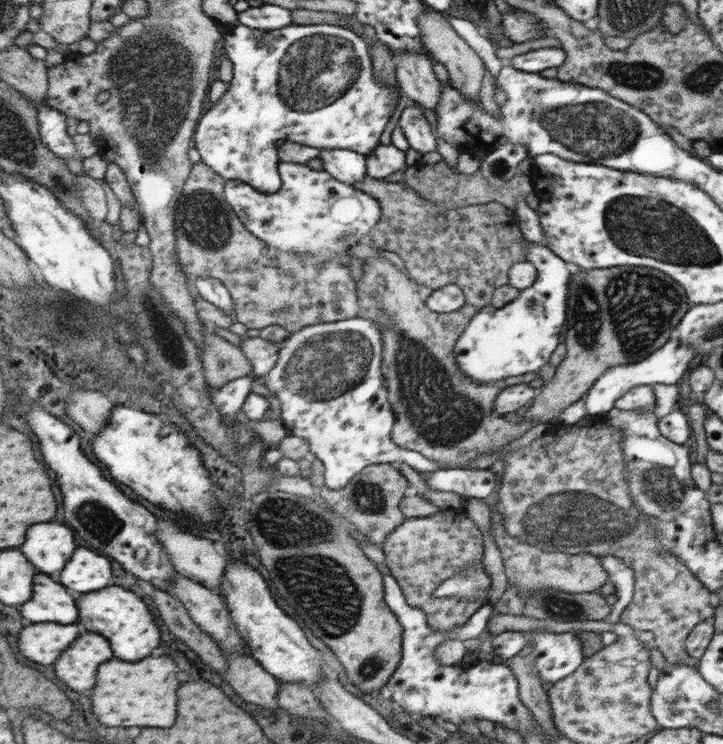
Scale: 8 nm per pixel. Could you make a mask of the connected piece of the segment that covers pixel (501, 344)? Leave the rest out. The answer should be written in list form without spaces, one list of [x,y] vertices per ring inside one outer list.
[[[525,237],[522,243],[526,247],[526,261],[532,262],[539,271],[538,280],[502,308],[481,307],[455,345],[455,361],[476,384],[486,386],[526,372],[536,372],[550,360],[554,348],[561,343],[560,337],[564,336],[562,326],[566,322],[572,267],[548,246],[529,242]]]

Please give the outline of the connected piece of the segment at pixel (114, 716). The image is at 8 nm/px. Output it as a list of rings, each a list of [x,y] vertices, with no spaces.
[[[168,656],[146,658],[144,662],[108,662],[100,668],[100,686],[94,694],[96,712],[106,726],[170,728],[178,718],[180,668]]]

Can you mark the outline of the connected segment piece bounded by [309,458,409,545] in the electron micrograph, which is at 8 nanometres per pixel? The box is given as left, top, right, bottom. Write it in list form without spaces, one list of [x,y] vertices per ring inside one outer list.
[[[313,458],[312,475],[309,480],[314,487],[320,488],[321,500],[326,502],[331,510],[336,511],[348,523],[354,524],[368,540],[380,545],[386,536],[407,520],[406,515],[399,509],[400,502],[405,498],[404,493],[409,482],[402,473],[394,469],[391,464],[376,464],[367,466],[362,472],[350,481],[344,488],[333,490],[325,486],[325,468],[320,460]]]

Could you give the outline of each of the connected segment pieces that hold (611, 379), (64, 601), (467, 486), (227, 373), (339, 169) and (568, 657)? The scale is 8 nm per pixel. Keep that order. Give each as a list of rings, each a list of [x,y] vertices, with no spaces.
[[[672,339],[667,345],[661,346],[656,353],[647,357],[644,361],[609,369],[591,387],[585,402],[586,415],[607,414],[611,408],[615,407],[618,398],[621,398],[634,386],[654,386],[656,384],[677,385],[678,381],[682,380],[683,374],[689,368],[689,364],[692,362],[694,356],[690,346],[680,344],[677,339]]]
[[[48,574],[36,578],[36,596],[24,604],[22,612],[34,622],[74,624],[82,618],[76,596]]]
[[[443,468],[431,472],[426,483],[433,490],[454,492],[462,497],[486,500],[494,493],[499,478],[490,469]]]
[[[210,329],[207,330],[206,345],[200,349],[199,356],[206,384],[210,387],[220,388],[254,373],[250,360],[241,348]]]
[[[340,148],[322,149],[318,154],[324,163],[324,170],[339,179],[340,182],[353,185],[367,177],[367,157],[353,150]]]
[[[544,631],[524,634],[528,641],[534,641],[534,665],[547,686],[571,676],[586,660],[583,642],[578,638],[578,634],[553,634]]]

